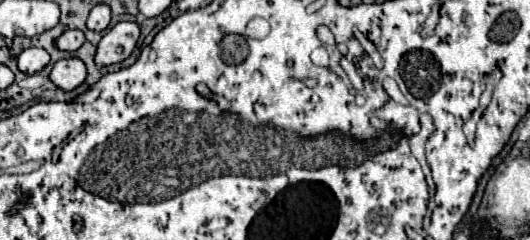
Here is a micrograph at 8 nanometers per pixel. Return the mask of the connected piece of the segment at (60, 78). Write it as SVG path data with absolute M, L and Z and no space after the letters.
M66 58L52 64L50 80L62 90L74 90L86 78L86 66L80 58Z

